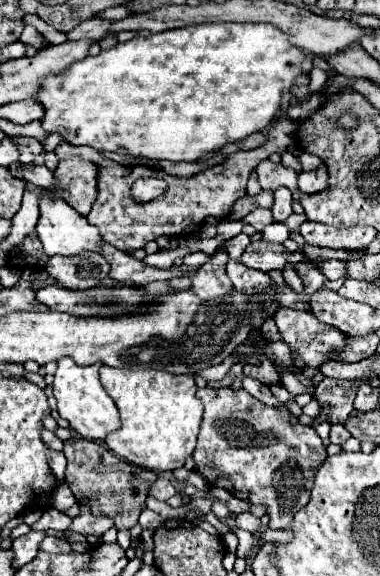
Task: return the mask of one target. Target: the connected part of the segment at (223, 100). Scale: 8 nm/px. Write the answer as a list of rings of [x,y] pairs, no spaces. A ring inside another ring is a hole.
[[[202,23],[202,25],[194,25],[194,27],[180,27],[180,29],[170,29],[170,31],[162,31],[162,33],[152,33],[148,37],[134,37],[130,41],[118,43],[108,51],[100,51],[96,57],[88,55],[82,61],[74,61],[72,67],[60,71],[60,73],[50,73],[40,81],[40,89],[36,93],[36,101],[44,107],[44,117],[40,119],[42,127],[48,133],[60,133],[62,139],[70,145],[90,145],[96,151],[126,151],[124,155],[132,155],[132,157],[144,157],[144,159],[156,159],[156,161],[198,161],[202,155],[210,153],[210,151],[218,151],[222,145],[226,143],[234,143],[240,139],[246,139],[250,133],[262,131],[266,129],[274,117],[278,115],[280,109],[280,97],[284,89],[290,89],[294,79],[298,75],[302,75],[300,65],[302,65],[304,53],[300,49],[296,49],[296,45],[292,45],[288,41],[288,37],[284,33],[280,33],[280,29],[272,27],[272,25],[256,25],[256,23]]]

